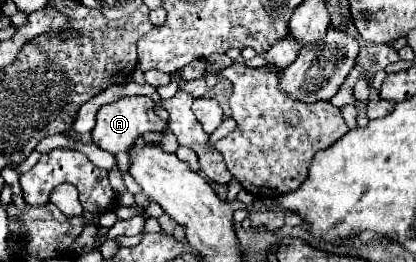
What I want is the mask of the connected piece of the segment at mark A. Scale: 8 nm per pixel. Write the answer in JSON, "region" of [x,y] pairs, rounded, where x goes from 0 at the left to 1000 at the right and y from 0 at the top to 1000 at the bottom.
{"region":[[[320,363],[320,370],[291,370],[262,401],[248,401],[233,424],[233,477],[219,500],[224,515],[224,546],[262,584],[286,584],[286,576],[305,576],[334,515],[353,508],[353,500],[397,500],[401,469],[387,462],[373,431],[373,393],[363,385],[363,370],[349,363]]]}

